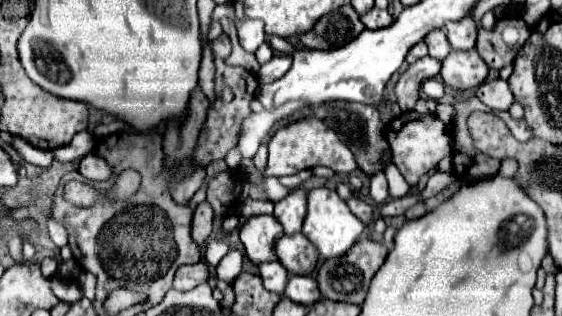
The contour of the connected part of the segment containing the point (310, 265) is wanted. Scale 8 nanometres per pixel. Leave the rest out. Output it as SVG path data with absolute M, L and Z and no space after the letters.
M285 234L277 242L277 258L285 270L293 274L311 274L317 266L319 254L317 248L305 240L303 234Z

